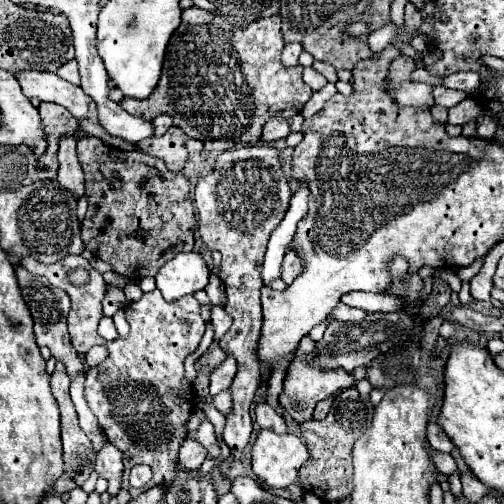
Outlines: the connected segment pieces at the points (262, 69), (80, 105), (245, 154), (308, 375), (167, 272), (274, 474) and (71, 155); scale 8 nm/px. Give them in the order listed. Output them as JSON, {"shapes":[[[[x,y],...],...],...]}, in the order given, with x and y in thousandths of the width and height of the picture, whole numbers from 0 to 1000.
{"shapes":[[[[389,12],[361,20],[361,48],[337,75],[329,119],[321,135],[321,155],[306,179],[310,187],[310,226],[345,226],[345,250],[361,254],[373,274],[389,278],[452,278],[480,274],[496,262],[496,286],[516,278],[524,242],[536,230],[583,230],[611,202],[619,179],[599,159],[599,131],[567,135],[556,119],[560,107],[560,63],[556,32],[532,32],[500,44],[492,56],[464,56],[429,28],[405,24]]],[[[44,139],[44,143],[32,143],[28,151],[32,151],[32,159],[40,163],[48,190],[56,190],[56,194],[75,194],[75,198],[91,198],[91,202],[107,202],[107,206],[119,206],[119,210],[135,214],[143,230],[151,230],[155,238],[167,238],[167,242],[159,242],[159,258],[175,262],[179,270],[198,274],[206,286],[234,290],[234,294],[242,294],[242,298],[262,298],[262,294],[266,294],[266,286],[246,286],[246,278],[222,278],[222,270],[214,270],[214,266],[206,262],[206,254],[198,254],[198,246],[190,246],[190,206],[183,206],[183,194],[171,190],[167,179],[163,179],[159,171],[123,159],[111,143],[63,143],[63,139]]],[[[528,286],[468,290],[437,302],[425,337],[413,349],[401,349],[389,365],[385,405],[393,413],[393,464],[417,496],[433,496],[440,504],[437,556],[452,583],[444,615],[460,627],[456,655],[437,671],[437,690],[448,702],[460,702],[472,718],[472,742],[456,766],[460,813],[448,825],[448,845],[440,861],[460,897],[484,893],[500,861],[496,802],[504,798],[504,782],[516,762],[516,575],[524,567],[516,563],[516,532],[532,472],[563,433],[575,389],[579,377],[560,337],[556,302]]],[[[603,667],[591,683],[591,694],[587,694],[587,706],[571,730],[571,742],[567,742],[567,754],[563,754],[563,774],[556,782],[556,802],[560,810],[595,841],[603,837],[615,837],[619,833],[619,821],[623,821],[623,810],[627,810],[627,798],[651,790],[655,782],[663,782],[667,774],[683,774],[683,770],[694,770],[698,766],[698,742],[683,738],[683,734],[659,734],[659,738],[635,738],[635,730],[627,726],[615,726],[607,714],[619,714],[619,698],[623,698],[623,675],[615,667]]],[[[357,500],[333,516],[310,544],[310,567],[325,595],[345,599],[389,575],[405,575],[413,563],[413,528],[389,500]]],[[[516,853],[500,885],[500,933],[532,968],[575,964],[611,909],[615,897],[603,873],[583,861]]],[[[127,270],[119,278],[119,298],[115,298],[115,317],[119,317],[119,337],[115,337],[115,361],[127,365],[139,381],[159,393],[167,385],[167,341],[151,310],[151,278],[147,270]]]]}

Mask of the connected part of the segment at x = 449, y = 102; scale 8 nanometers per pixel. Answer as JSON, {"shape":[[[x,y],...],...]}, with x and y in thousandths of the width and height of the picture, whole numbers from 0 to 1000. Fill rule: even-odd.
{"shape":[[[865,171],[857,187],[861,187],[861,194],[865,194],[865,206],[873,206],[873,210],[881,210],[881,214],[897,214],[897,210],[905,210],[905,206],[913,206],[917,198],[929,194],[925,183],[917,183],[917,179],[893,179],[893,175],[885,175],[885,171]]]}

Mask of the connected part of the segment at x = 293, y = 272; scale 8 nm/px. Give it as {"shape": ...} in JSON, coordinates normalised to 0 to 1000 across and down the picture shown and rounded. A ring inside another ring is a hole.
{"shape":[[[579,492],[567,500],[563,524],[560,524],[560,556],[563,556],[567,563],[579,563],[579,556],[599,540],[599,532],[603,532],[599,520],[603,520],[603,516],[599,516],[595,508],[587,508],[587,500],[583,500]]]}

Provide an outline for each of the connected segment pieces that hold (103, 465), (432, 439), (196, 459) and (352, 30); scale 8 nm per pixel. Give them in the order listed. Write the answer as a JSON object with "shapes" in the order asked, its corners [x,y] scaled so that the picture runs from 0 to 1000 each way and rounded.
{"shapes":[[[[206,877],[206,885],[190,897],[187,933],[214,952],[214,980],[230,984],[238,972],[238,944],[242,944],[242,893],[230,889],[218,877]]],[[[857,837],[849,845],[849,877],[869,897],[897,897],[901,893],[897,873],[885,865],[885,857],[877,857],[877,849],[865,837]]],[[[369,869],[369,877],[361,881],[357,889],[357,905],[353,905],[353,917],[361,925],[369,925],[373,933],[389,933],[397,929],[397,921],[409,913],[413,905],[413,893],[385,869]]],[[[694,44],[694,48],[687,48],[687,67],[690,71],[702,71],[702,75],[710,75],[710,71],[730,71],[738,60],[734,60],[734,48],[730,44]]]]}

